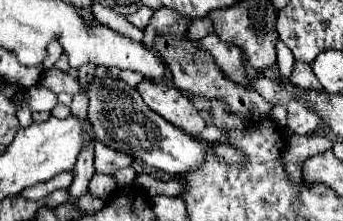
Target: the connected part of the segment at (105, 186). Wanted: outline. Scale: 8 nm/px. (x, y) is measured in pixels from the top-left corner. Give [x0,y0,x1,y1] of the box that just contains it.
[89,173,117,199]

